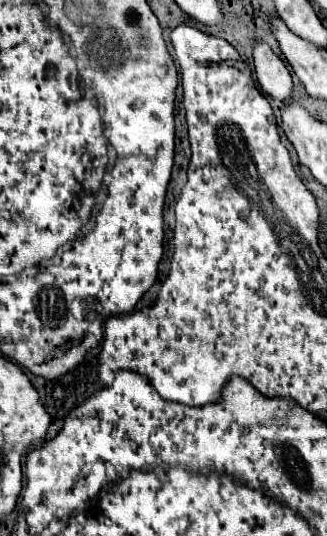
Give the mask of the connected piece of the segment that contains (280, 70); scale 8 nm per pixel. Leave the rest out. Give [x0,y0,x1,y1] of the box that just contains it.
[254,41,292,101]

